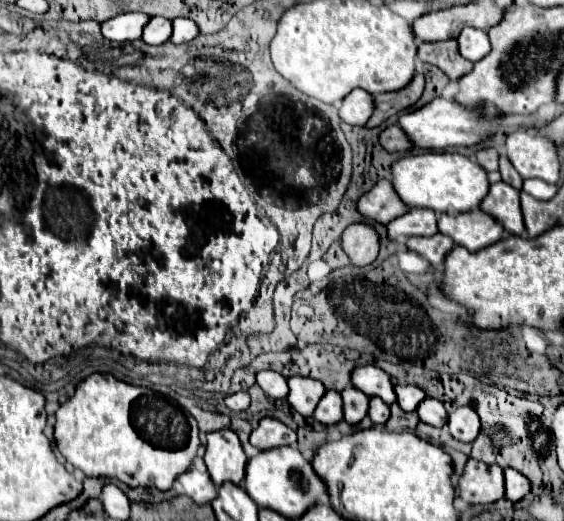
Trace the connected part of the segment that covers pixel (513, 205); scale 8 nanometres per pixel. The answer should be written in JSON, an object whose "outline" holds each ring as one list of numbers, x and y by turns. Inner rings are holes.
{"outline":[[503,181,491,185,487,197,481,203,481,209,497,217,511,235,521,235,525,231,519,191]]}

